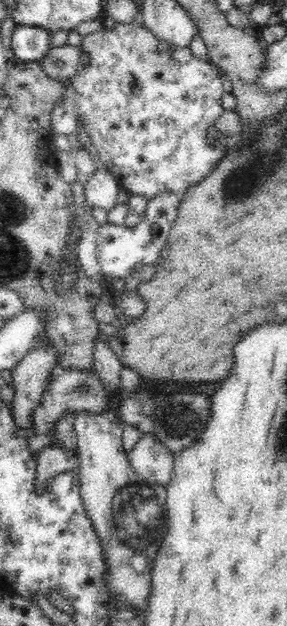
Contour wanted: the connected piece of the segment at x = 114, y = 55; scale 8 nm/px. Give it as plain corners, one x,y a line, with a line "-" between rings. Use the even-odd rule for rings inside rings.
136,22
101,26
83,37
81,49
88,54
90,63
86,67
79,66
62,100
53,106
51,129
65,136
76,134
77,120
82,120
100,160
118,178
123,190
139,194
148,201
165,192
183,196
215,170
230,143
225,143
225,139
216,143
207,141
209,128
223,114
221,103
226,94
221,81
223,73
213,61
199,59
190,46
161,44
155,33

